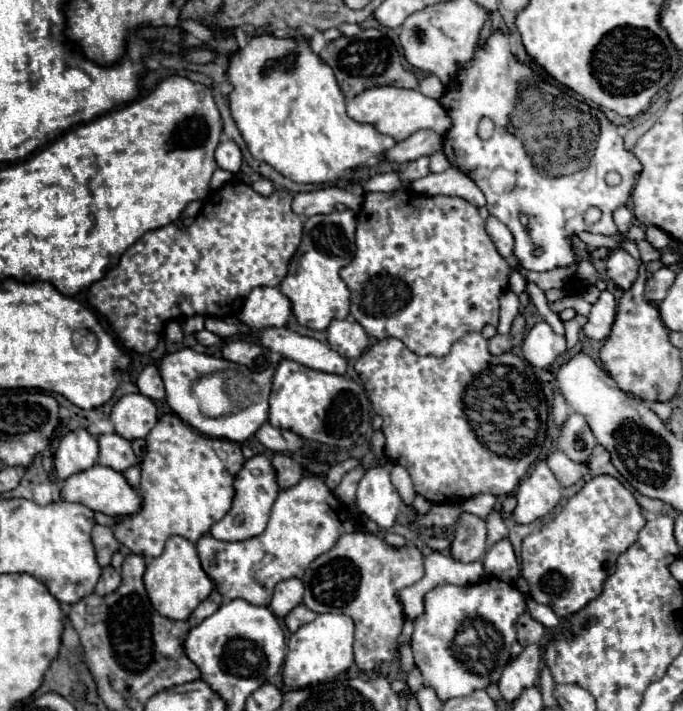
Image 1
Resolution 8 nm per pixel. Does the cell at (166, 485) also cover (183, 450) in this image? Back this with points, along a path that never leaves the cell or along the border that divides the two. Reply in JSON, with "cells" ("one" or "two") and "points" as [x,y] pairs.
{"cells":"one","points":[[165,481]]}

